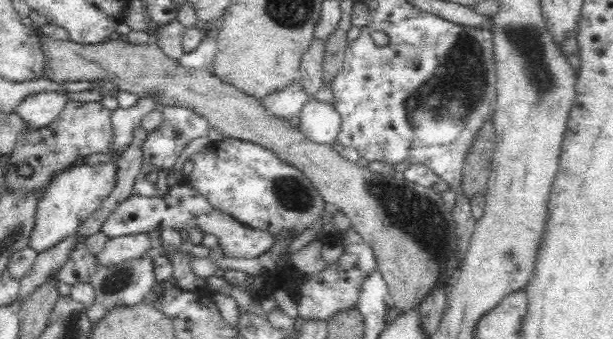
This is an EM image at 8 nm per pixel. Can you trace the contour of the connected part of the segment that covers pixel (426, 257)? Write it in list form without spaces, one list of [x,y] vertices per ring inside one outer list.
[[[115,35],[114,37],[111,37],[105,42],[99,44],[73,43],[69,40],[54,41],[54,39],[41,36],[40,39],[42,41],[41,46],[42,53],[44,56],[43,79],[49,79],[50,81],[53,81],[57,84],[65,82],[87,81],[104,85],[105,83],[111,81],[111,83],[115,83],[115,87],[118,87],[120,91],[132,93],[133,95],[136,95],[138,99],[153,99],[161,107],[177,106],[187,108],[193,113],[197,113],[197,115],[205,118],[205,120],[209,122],[210,127],[216,129],[220,134],[223,135],[223,137],[225,136],[227,138],[242,139],[243,141],[259,144],[261,147],[267,148],[272,153],[275,153],[282,161],[285,161],[286,163],[289,163],[292,167],[299,169],[299,171],[301,171],[303,174],[305,174],[305,176],[307,176],[307,178],[309,178],[311,184],[313,184],[313,186],[315,186],[315,188],[319,190],[321,198],[323,198],[323,201],[327,203],[328,207],[330,207],[332,210],[343,212],[349,218],[350,225],[352,226],[352,228],[373,248],[373,251],[375,252],[375,259],[378,265],[377,268],[380,270],[382,276],[387,282],[389,293],[391,294],[391,298],[394,300],[394,307],[395,310],[397,310],[397,315],[405,316],[417,312],[419,307],[421,307],[423,303],[426,302],[426,299],[429,298],[435,290],[438,290],[439,286],[441,286],[441,288],[445,288],[455,285],[456,279],[458,278],[458,275],[460,273],[459,265],[461,265],[460,255],[458,255],[458,251],[456,251],[457,234],[455,233],[455,230],[457,224],[453,219],[452,210],[445,206],[443,198],[441,198],[441,196],[432,189],[423,187],[418,183],[407,181],[404,178],[404,173],[399,173],[399,171],[392,171],[391,173],[385,175],[377,175],[377,173],[371,173],[369,169],[361,166],[357,162],[351,162],[341,157],[337,151],[333,151],[333,149],[331,149],[331,146],[319,145],[315,142],[311,142],[305,139],[303,137],[303,134],[299,133],[299,128],[297,125],[291,124],[288,119],[271,115],[268,112],[268,109],[263,106],[263,104],[261,104],[261,100],[257,100],[251,95],[246,95],[245,93],[239,91],[239,89],[236,89],[233,85],[224,83],[221,79],[219,79],[219,77],[216,77],[215,74],[211,73],[206,69],[199,70],[183,67],[183,65],[179,64],[179,61],[171,59],[167,55],[165,55],[165,53],[161,50],[161,48],[159,48],[159,45],[154,39],[151,39],[151,41],[149,41],[148,43],[141,44],[131,44],[131,41],[129,39],[118,35]]]

